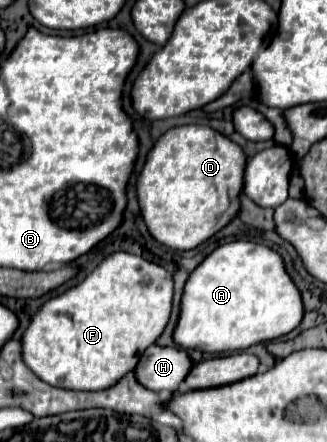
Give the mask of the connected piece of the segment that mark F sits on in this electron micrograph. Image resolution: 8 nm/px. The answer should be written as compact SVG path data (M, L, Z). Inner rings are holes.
M126 251L110 253L96 265L92 273L88 273L84 281L56 297L50 297L44 305L38 307L36 313L32 313L28 327L20 337L22 359L30 371L54 387L76 391L106 389L114 385L124 373L130 373L142 351L156 341L156 337L166 327L170 307L172 277L166 269Z

